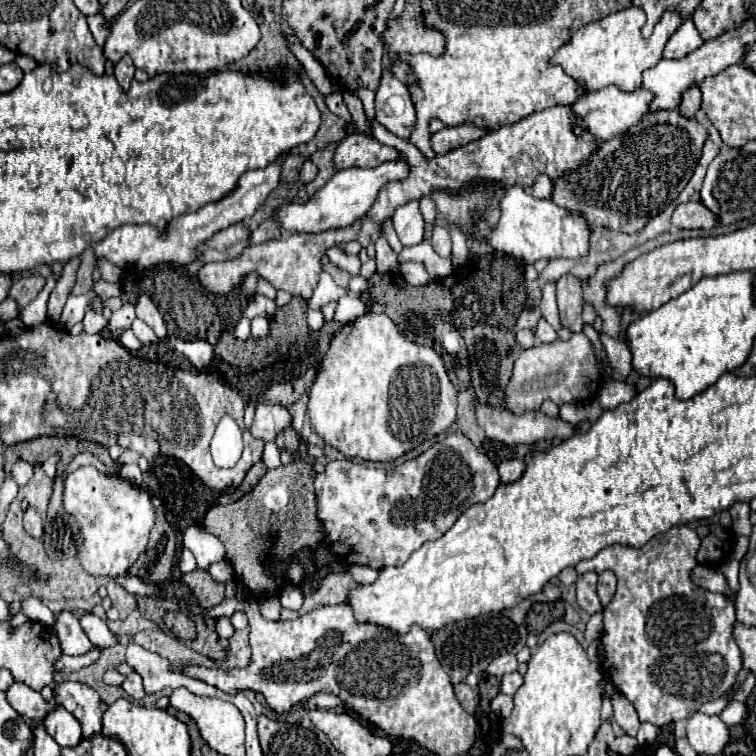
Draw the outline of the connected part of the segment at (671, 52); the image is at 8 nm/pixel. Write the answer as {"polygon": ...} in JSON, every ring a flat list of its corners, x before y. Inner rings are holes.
{"polygon":[[685,19,683,25,667,41,663,57,667,57,667,59,683,59,687,53,701,47,701,43,703,43,703,39,701,39,699,31,695,29,693,21]]}

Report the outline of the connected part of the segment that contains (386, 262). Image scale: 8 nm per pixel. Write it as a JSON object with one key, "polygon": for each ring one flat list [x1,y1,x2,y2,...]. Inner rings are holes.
{"polygon":[[379,235,377,243,375,243,375,249,377,249,377,271,379,273,391,273,397,269,397,255,393,253,393,249,389,247,389,243,383,239,383,235]]}

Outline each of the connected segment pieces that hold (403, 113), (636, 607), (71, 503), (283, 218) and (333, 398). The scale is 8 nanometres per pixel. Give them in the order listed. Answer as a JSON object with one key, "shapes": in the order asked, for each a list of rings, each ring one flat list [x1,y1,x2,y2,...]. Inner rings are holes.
{"shapes":[[[384,48,382,76,379,91,375,95,377,121,401,139,409,139,415,129,415,105,409,89,389,75,389,51]],[[675,525,667,533,653,537,641,549,611,545,575,567,577,573,601,573,611,569,617,575,617,593,603,609,605,631,601,635,601,643,605,655,601,661,601,671,603,677,607,677,619,693,633,703,639,719,653,723,655,727,687,719,699,705,725,695,741,669,741,651,733,639,735,605,725,603,725,597,719,593,693,585,689,579,691,569,697,565,695,555,699,543,701,541,695,529]],[[79,467,65,479,63,507,79,523,83,541,77,557,89,575,119,577,145,553,155,523,155,507,151,495,131,481,119,475,107,475,95,467]],[[399,157,397,161,385,161,375,169,343,169,337,171,329,183,319,189,315,193,315,197,311,197,307,203,299,201,299,203,285,203,277,209,277,217,279,223,287,229,287,231,303,231,303,233,321,233,327,229,341,229,341,227,349,227,351,223,355,223,357,219,361,219,371,205,375,203,381,187,389,181,399,181,405,179,409,175,409,165,403,157]],[[365,313,365,315,357,317,355,321,343,325,343,329,333,335,331,345,329,345,329,351,325,353,325,357,323,357,323,361,319,365,315,383,309,387,309,403,307,403,307,417,311,421,311,427,315,429,315,433,327,445,331,445,333,449,341,451,345,457,363,459,363,461,379,461,379,463,393,461,393,459,401,457,403,453,411,451,413,447,421,445,425,439,431,439,431,437,443,433,455,421,455,411,457,411,457,391,455,391,455,387,451,385,451,381,447,377,447,371,445,371,445,365,443,365,441,357,431,347,425,347,425,345,417,345,417,343,407,341,405,335,397,329,397,325,385,313]]]}

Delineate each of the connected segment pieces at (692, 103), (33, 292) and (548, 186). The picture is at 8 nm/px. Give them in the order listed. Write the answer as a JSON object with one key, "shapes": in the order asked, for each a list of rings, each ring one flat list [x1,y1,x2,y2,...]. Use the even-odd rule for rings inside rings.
{"shapes":[[[689,87,681,95,681,103,679,103,677,111,687,119,695,119,695,113,699,111,699,105,701,105,701,91,697,87]],[[41,275,21,277,19,281,15,281,11,285,9,295,19,303,19,309,23,309,27,303,31,303,39,295,39,291,43,289,43,285,45,285,45,277,41,277]],[[541,175,535,181,535,185,531,187,531,195,537,197,537,199,549,199,551,193,553,193,553,183,551,183,551,179,547,175]]]}

